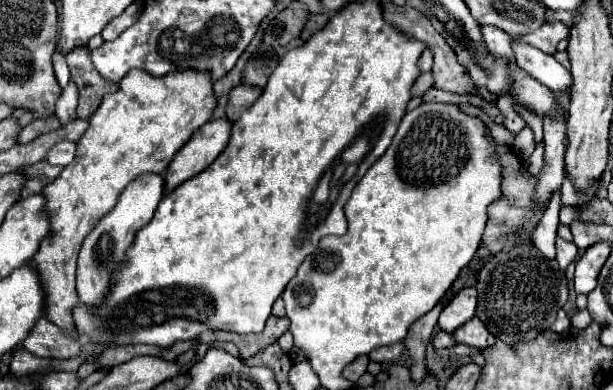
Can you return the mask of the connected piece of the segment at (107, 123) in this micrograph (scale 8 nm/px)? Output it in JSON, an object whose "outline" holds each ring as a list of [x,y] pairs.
{"outline":[[[135,69],[135,73],[127,73],[119,83],[119,89],[107,97],[103,97],[99,109],[89,119],[89,129],[77,141],[77,157],[69,163],[63,173],[51,181],[43,195],[47,197],[47,213],[51,217],[51,233],[49,239],[41,241],[39,251],[33,261],[39,269],[43,289],[47,293],[47,319],[73,333],[73,317],[71,309],[79,303],[75,293],[75,263],[77,253],[81,249],[83,239],[95,227],[95,223],[107,215],[121,191],[131,183],[137,175],[145,171],[163,173],[171,163],[173,155],[189,141],[189,137],[205,125],[217,107],[217,97],[213,91],[213,81],[207,73],[195,73],[195,69],[179,69],[175,73],[167,73],[167,77],[151,77],[151,73],[143,73],[143,69]]]}

